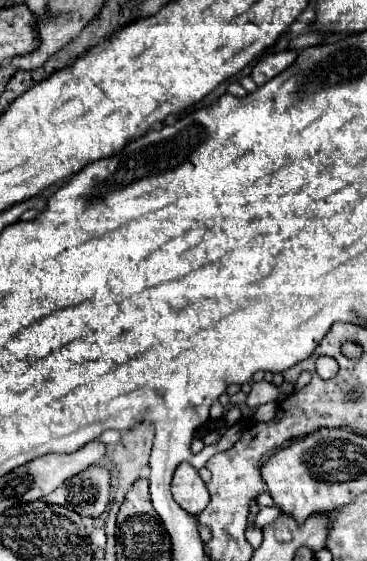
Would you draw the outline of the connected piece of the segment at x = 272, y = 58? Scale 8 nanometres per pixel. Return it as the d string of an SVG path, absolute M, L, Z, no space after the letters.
M282 50L278 54L264 56L252 70L252 80L262 86L264 82L272 80L276 74L286 70L296 60L296 50Z

